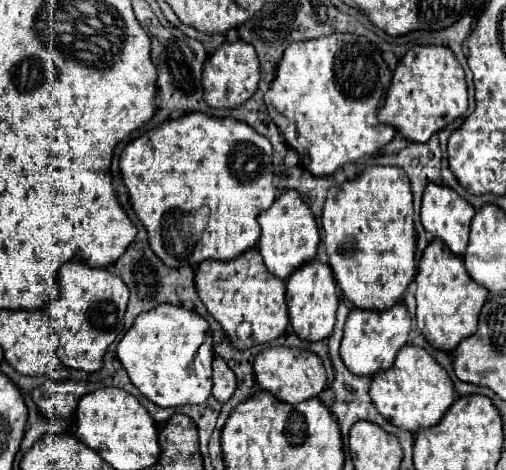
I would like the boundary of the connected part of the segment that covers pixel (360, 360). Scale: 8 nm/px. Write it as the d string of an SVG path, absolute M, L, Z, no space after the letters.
M398 303L392 309L384 309L384 311L354 309L346 319L344 339L340 345L340 357L344 365L348 365L348 369L352 369L352 373L356 375L376 375L380 371L390 369L398 349L408 341L410 325L412 319L404 303Z

